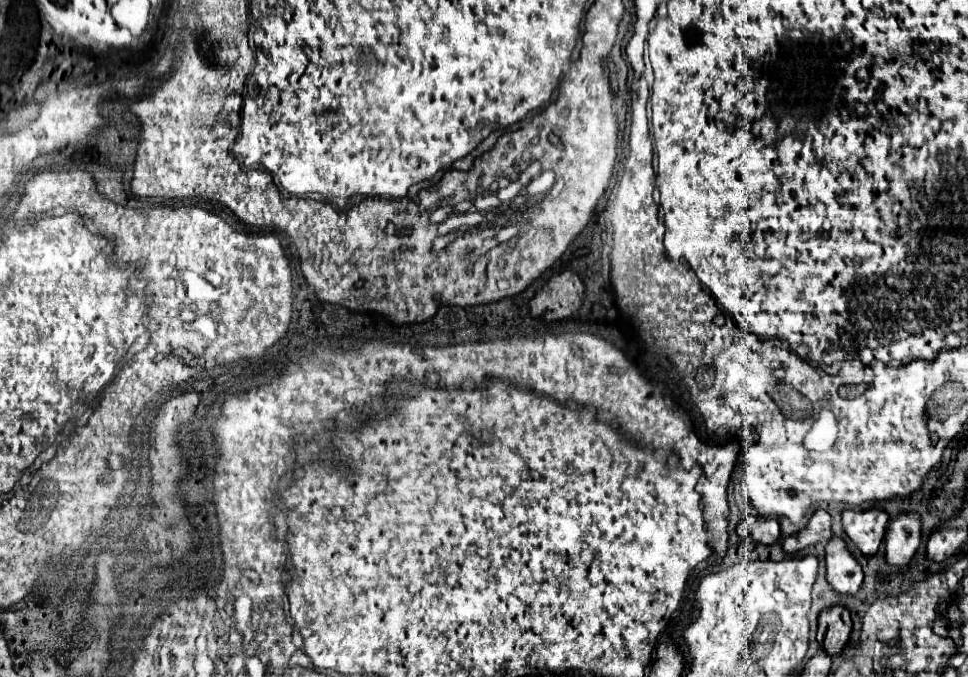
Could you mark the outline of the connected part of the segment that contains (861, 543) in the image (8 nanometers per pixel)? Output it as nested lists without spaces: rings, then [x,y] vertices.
[[[881,509],[869,511],[843,511],[843,529],[851,543],[867,557],[875,555],[885,531],[887,531],[887,513]]]

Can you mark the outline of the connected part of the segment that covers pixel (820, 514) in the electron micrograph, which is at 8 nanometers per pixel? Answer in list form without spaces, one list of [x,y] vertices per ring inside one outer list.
[[[818,509],[817,512],[814,512],[810,521],[811,525],[814,525],[814,529],[829,529],[829,538],[832,537],[832,517],[831,515],[823,510]]]

